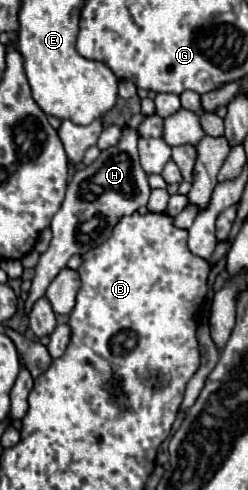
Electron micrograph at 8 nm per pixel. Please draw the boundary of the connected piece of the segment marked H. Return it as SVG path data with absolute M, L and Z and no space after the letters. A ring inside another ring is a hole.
M123 125L119 143L115 147L109 147L107 151L101 151L101 155L95 159L95 163L79 169L73 175L73 179L67 187L65 201L51 221L51 231L53 231L51 245L41 255L41 259L35 267L35 279L33 279L33 285L29 291L27 311L31 309L33 301L37 301L39 297L45 295L47 285L67 265L71 255L75 255L75 253L83 255L83 253L99 247L99 243L105 243L111 237L115 223L119 223L119 219L123 215L133 215L141 207L147 205L151 187L147 183L147 173L139 167L137 139L139 139L137 129ZM89 219L105 221L105 223L91 223Z

